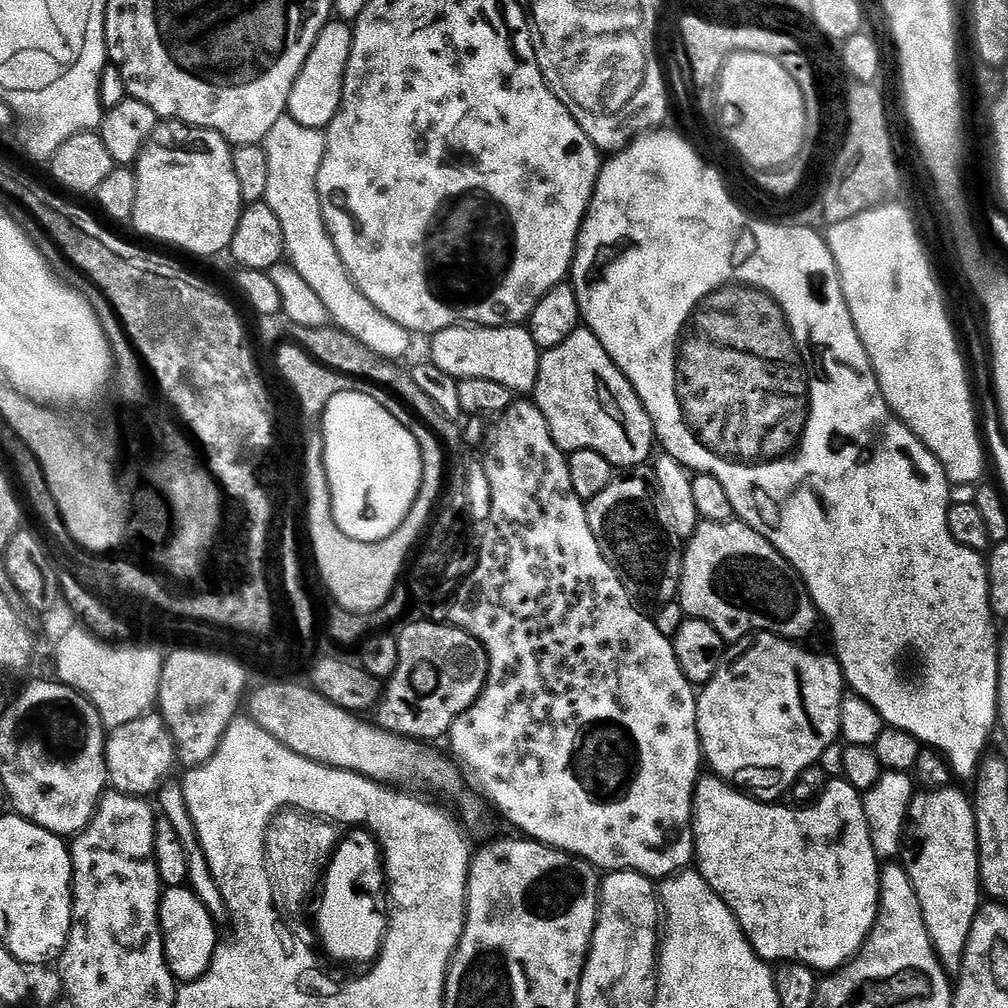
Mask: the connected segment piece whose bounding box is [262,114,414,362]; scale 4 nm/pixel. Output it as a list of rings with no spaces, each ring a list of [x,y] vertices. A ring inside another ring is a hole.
[[[286,114],[270,126],[270,134],[262,141],[262,146],[270,161],[270,179],[266,181],[263,203],[268,204],[270,210],[278,214],[278,222],[282,222],[284,250],[292,268],[298,270],[298,274],[306,278],[310,290],[322,298],[322,304],[326,306],[335,327],[358,338],[362,346],[370,346],[374,354],[393,362],[399,361],[399,356],[407,354],[414,340],[413,333],[398,326],[394,318],[386,318],[386,314],[382,314],[382,310],[378,310],[378,306],[374,306],[374,302],[358,290],[324,221],[324,211],[318,198],[318,170],[328,149],[325,133],[318,128],[302,126]]]

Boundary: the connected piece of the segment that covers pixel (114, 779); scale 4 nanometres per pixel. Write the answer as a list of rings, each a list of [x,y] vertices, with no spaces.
[[[145,714],[126,725],[111,729],[106,736],[104,753],[111,787],[128,796],[141,798],[151,797],[155,793],[161,781],[171,773],[168,771],[172,763],[175,765],[178,760],[176,743],[172,741],[164,717],[159,714]]]

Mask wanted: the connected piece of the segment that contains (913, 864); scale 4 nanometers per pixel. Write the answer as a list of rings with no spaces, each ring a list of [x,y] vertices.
[[[956,786],[930,788],[917,791],[913,795],[908,814],[910,823],[906,829],[906,847],[902,852],[902,863],[914,886],[914,894],[918,894],[922,918],[926,922],[926,930],[930,934],[930,942],[934,946],[936,957],[940,959],[945,972],[956,974],[960,971],[966,942],[970,938],[970,926],[974,926],[974,918],[982,906],[978,834],[972,802],[969,793],[959,792]]]

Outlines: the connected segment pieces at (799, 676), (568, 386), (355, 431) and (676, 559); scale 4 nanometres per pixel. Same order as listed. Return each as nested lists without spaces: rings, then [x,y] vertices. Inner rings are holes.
[[[757,632],[735,641],[725,651],[724,660],[708,684],[699,689],[696,725],[700,750],[713,773],[721,780],[759,798],[776,802],[811,764],[818,764],[826,746],[837,743],[840,735],[840,707],[846,695],[840,661],[831,655],[807,652],[799,643],[785,640],[772,632]]]
[[[579,326],[558,346],[548,351],[541,351],[534,403],[538,406],[538,410],[542,410],[554,442],[566,454],[578,450],[594,450],[620,470],[639,469],[636,467],[646,463],[648,455],[649,460],[653,455],[652,444],[654,448],[657,439],[650,414],[638,398],[634,386],[630,386],[626,374],[618,370],[610,354],[606,354],[606,346],[602,346],[602,342],[594,338],[589,328]]]
[[[343,392],[334,394],[326,406],[322,435],[334,522],[338,522],[342,534],[358,542],[378,542],[392,536],[411,514],[420,493],[420,484],[424,481],[422,454],[414,434],[410,434],[410,430],[406,430],[406,426],[402,426],[402,422],[398,422],[398,418],[394,418],[394,414],[379,404],[372,394]]]
[[[640,474],[617,475],[598,498],[587,501],[588,521],[601,554],[620,575],[633,601],[663,606],[677,599],[682,552],[660,524],[653,477],[636,475]]]

